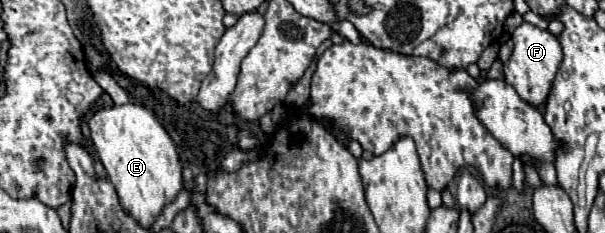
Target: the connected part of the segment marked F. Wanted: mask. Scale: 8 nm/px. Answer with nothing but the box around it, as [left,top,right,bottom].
[505,22,563,106]

